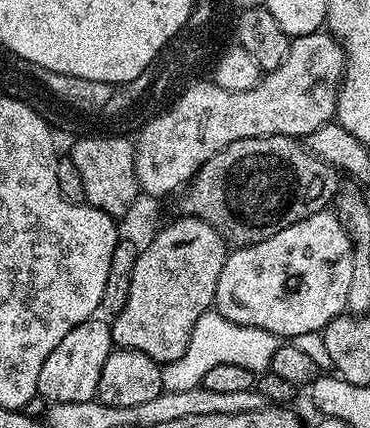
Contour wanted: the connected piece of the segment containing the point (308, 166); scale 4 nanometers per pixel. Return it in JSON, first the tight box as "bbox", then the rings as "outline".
{"bbox":[176,137,339,247],"outline":[[[252,137],[239,139],[223,151],[211,155],[211,159],[207,159],[207,163],[199,167],[188,185],[180,190],[176,200],[178,199],[177,205],[184,216],[198,217],[211,223],[211,227],[215,227],[215,231],[219,231],[219,235],[230,246],[240,247],[263,243],[263,239],[271,239],[271,235],[299,223],[299,219],[307,219],[322,212],[328,206],[325,204],[328,201],[330,204],[339,192],[337,177],[338,170],[323,163],[323,159],[315,159],[315,155],[308,153],[296,137]]]}

